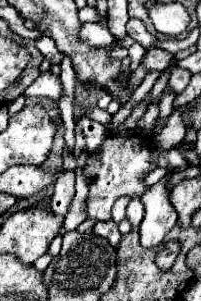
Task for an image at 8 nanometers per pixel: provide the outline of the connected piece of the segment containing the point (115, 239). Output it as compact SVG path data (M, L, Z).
M98 221L96 225L94 225L94 233L96 235L100 235L100 237L104 237L104 239L108 239L112 245L114 245L114 249L118 247L120 243L120 231L118 231L118 225L114 223L114 221Z

